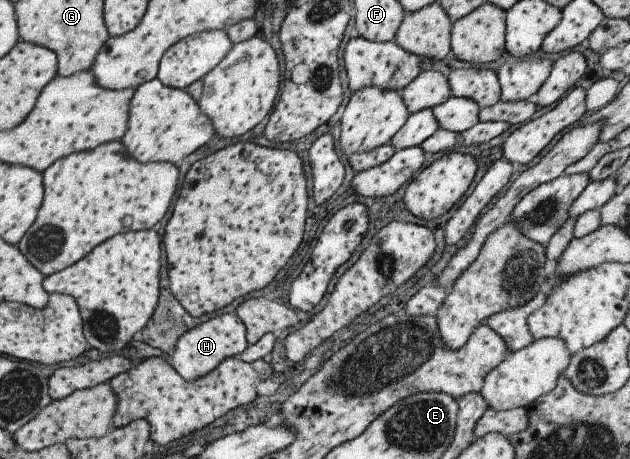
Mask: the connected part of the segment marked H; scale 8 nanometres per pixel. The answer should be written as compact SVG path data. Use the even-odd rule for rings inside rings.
M235 313L215 316L179 337L171 354L172 367L188 381L196 381L217 368L223 360L238 357L248 347L246 326Z

